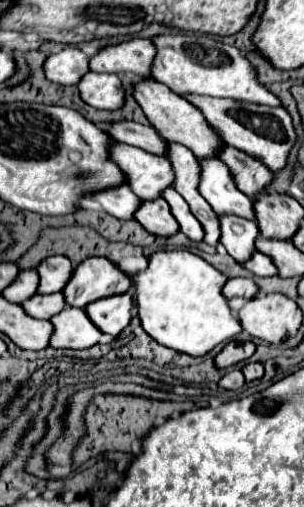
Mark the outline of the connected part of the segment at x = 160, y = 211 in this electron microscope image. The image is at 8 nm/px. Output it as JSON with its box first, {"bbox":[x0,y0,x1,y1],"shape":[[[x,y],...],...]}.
{"bbox":[133,199,179,235],"shape":[[[163,199],[143,201],[133,217],[153,235],[175,235],[179,231],[179,225]]]}

